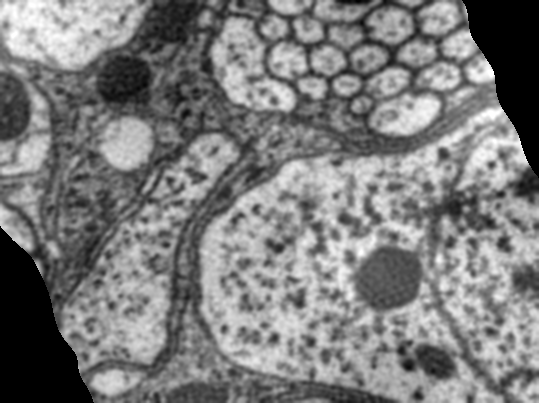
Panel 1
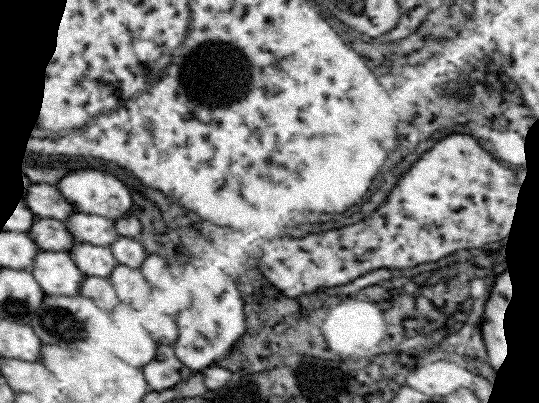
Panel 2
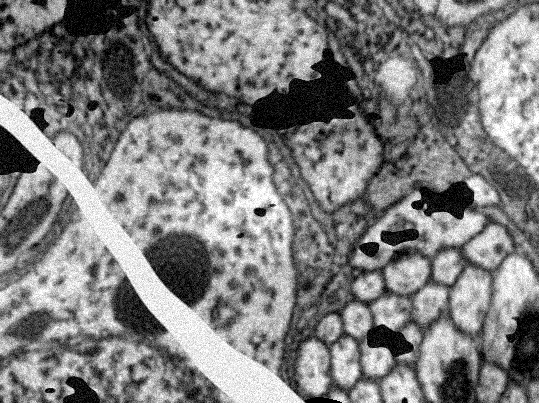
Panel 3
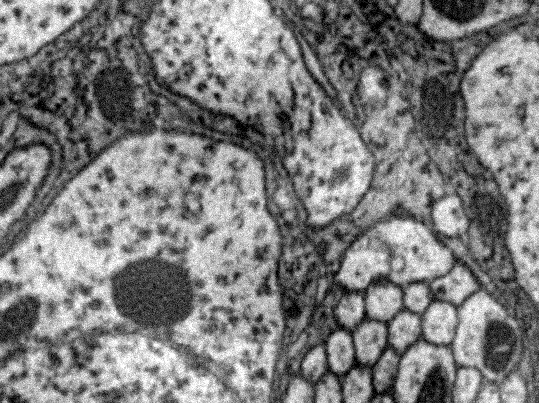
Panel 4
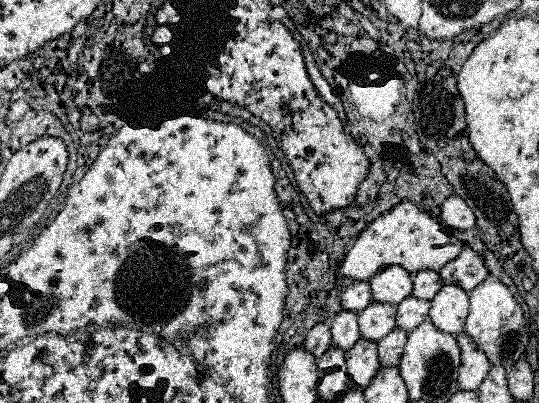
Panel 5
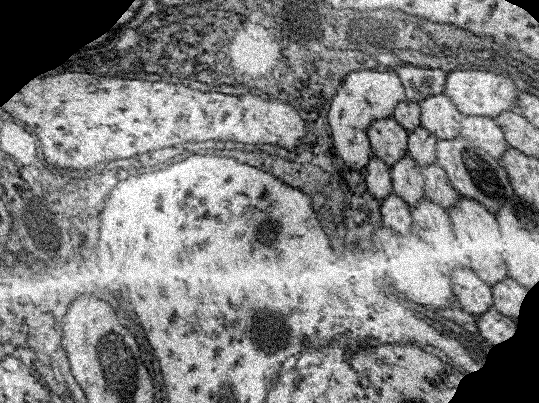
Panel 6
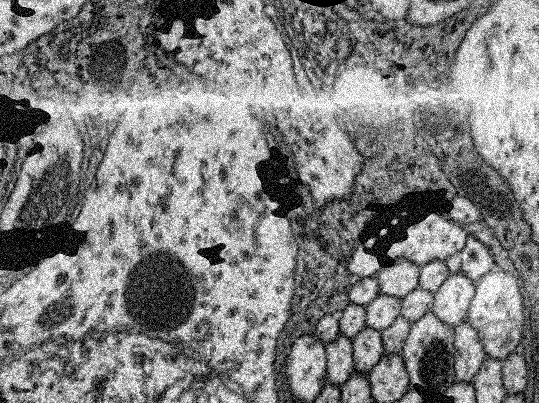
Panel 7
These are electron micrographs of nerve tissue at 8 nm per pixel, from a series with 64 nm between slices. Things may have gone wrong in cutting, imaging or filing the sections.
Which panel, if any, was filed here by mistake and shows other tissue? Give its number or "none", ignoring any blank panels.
none

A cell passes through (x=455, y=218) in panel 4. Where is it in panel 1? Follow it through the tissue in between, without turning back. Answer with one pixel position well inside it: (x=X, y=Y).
(x=208, y=16)

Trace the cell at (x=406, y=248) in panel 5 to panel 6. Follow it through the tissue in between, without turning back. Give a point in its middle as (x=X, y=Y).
(x=367, y=94)

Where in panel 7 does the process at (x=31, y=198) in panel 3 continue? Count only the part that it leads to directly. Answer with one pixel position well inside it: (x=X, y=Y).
(x=50, y=177)

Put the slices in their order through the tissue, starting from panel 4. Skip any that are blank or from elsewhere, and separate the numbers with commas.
4, 3, 5, 7, 2, 1, 6

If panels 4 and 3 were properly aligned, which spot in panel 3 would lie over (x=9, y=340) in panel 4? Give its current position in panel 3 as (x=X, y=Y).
(x=12, y=346)

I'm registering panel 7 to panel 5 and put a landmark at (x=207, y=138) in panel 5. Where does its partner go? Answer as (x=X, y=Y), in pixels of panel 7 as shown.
(x=209, y=121)

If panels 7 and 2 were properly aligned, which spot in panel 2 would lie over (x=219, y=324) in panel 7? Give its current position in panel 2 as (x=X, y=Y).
(x=165, y=123)

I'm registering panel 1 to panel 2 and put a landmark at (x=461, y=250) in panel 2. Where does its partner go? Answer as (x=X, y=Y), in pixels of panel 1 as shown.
(x=89, y=271)

